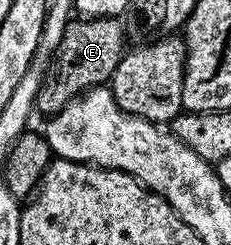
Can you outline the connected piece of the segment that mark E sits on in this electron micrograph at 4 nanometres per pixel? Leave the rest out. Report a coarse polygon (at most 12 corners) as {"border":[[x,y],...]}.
{"border":[[115,17],[69,22],[42,76],[38,114],[112,78],[127,49]]}

